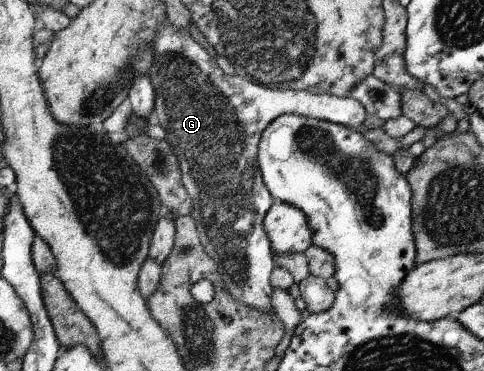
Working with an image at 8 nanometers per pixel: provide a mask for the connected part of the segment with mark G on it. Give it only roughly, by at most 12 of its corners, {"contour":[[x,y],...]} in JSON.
{"contour":[[188,29],[152,41],[152,118],[232,299],[272,309],[283,115],[360,130],[352,96],[226,75]]}

